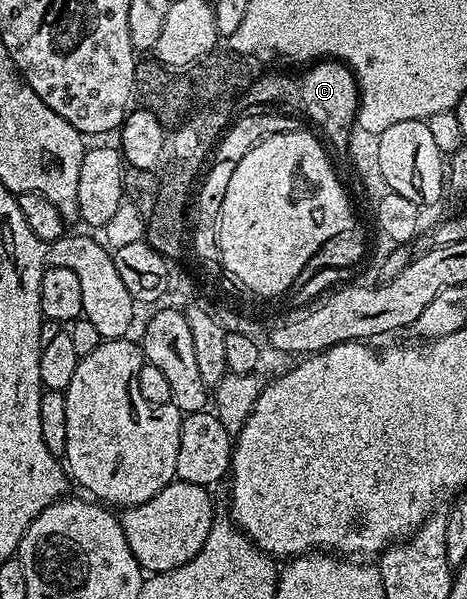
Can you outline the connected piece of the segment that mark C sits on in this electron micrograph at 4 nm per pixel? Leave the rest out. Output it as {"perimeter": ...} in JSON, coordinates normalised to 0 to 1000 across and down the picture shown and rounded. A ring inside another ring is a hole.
{"perimeter":[[[690,100],[657,114],[664,115],[642,124],[574,120],[559,125],[520,152],[516,179],[520,174],[527,184],[591,179],[638,190],[647,187],[690,217],[687,225],[717,254],[713,259],[743,262],[752,217],[764,209],[767,195],[767,140],[758,122],[730,102],[717,100]],[[582,174],[591,177],[578,177]]]}

